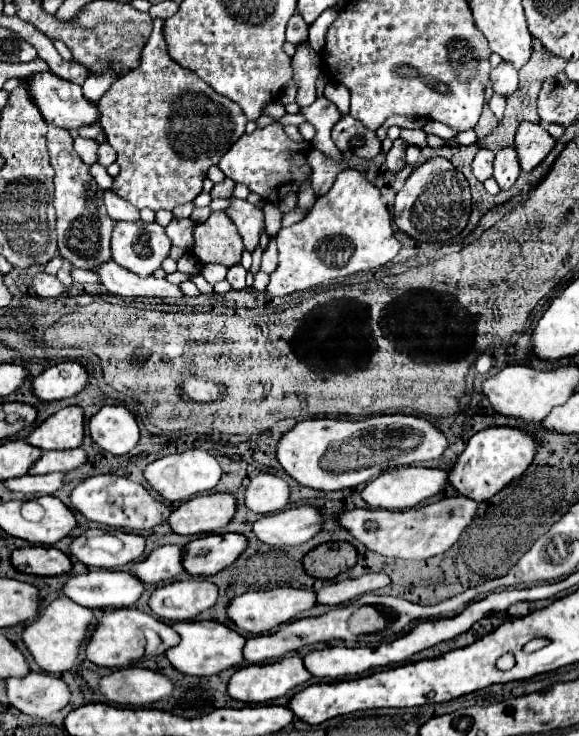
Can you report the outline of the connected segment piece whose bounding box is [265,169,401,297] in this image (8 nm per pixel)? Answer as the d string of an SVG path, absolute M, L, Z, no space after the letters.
M343 169L333 187L317 197L315 207L305 219L279 231L277 249L279 265L269 275L271 279L265 289L267 297L285 297L357 271L381 267L401 251L401 241L393 233L391 217L379 187L363 173Z

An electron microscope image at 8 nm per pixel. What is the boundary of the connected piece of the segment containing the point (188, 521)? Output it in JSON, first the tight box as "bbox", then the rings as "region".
{"bbox":[169,493,237,533],"region":[[[203,493],[181,503],[169,517],[169,525],[175,533],[215,533],[229,525],[237,511],[237,499],[233,493]]]}

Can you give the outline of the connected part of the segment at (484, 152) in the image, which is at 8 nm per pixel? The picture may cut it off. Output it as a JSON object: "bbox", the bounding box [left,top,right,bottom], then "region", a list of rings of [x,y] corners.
{"bbox":[473,149,495,181],"region":[[[479,149],[475,159],[473,159],[473,175],[479,179],[479,181],[485,181],[493,175],[493,157],[495,153],[491,149]]]}

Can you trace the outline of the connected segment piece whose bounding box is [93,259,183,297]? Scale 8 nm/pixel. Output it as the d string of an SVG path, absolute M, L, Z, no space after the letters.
M113 259L95 267L93 273L99 275L101 285L113 295L123 295L123 297L181 297L183 295L179 285L171 285L165 279L141 277L129 273Z

